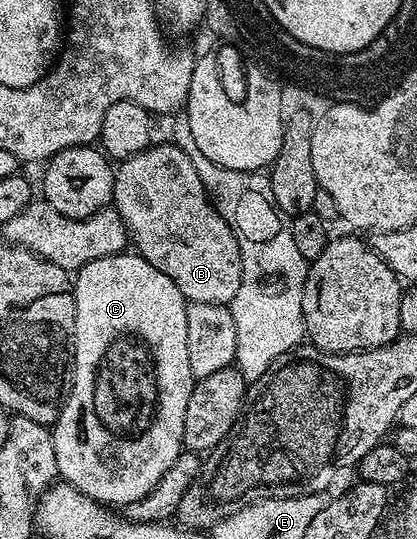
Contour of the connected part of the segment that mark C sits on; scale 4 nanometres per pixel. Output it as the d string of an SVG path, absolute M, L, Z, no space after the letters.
M118 254L104 256L95 262L87 262L87 266L78 268L72 281L75 298L75 342L73 343L73 385L57 423L52 425L53 445L55 446L55 462L58 477L64 483L75 486L83 494L93 500L99 500L106 506L128 506L131 502L142 500L171 470L171 462L179 458L183 450L183 414L187 414L187 398L191 398L191 390L195 383L191 374L191 362L187 358L187 303L185 295L163 274L163 270L155 270L151 262L147 262L140 254Z

